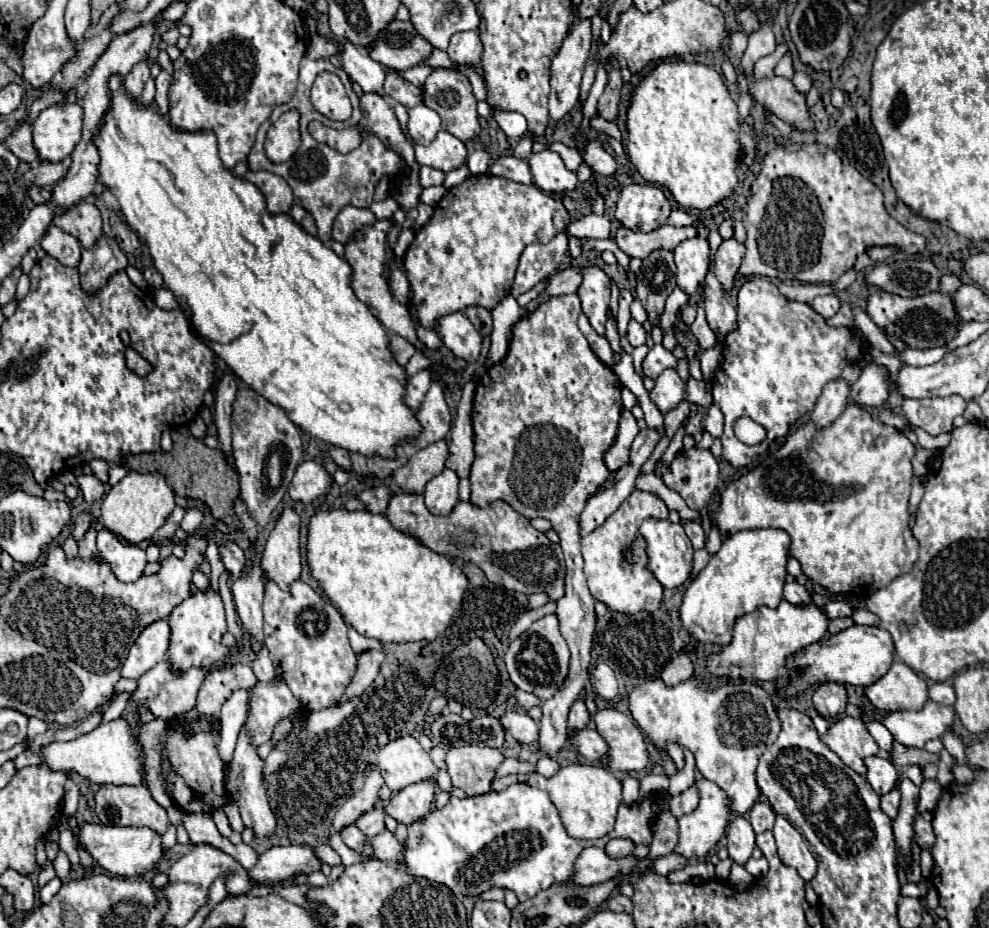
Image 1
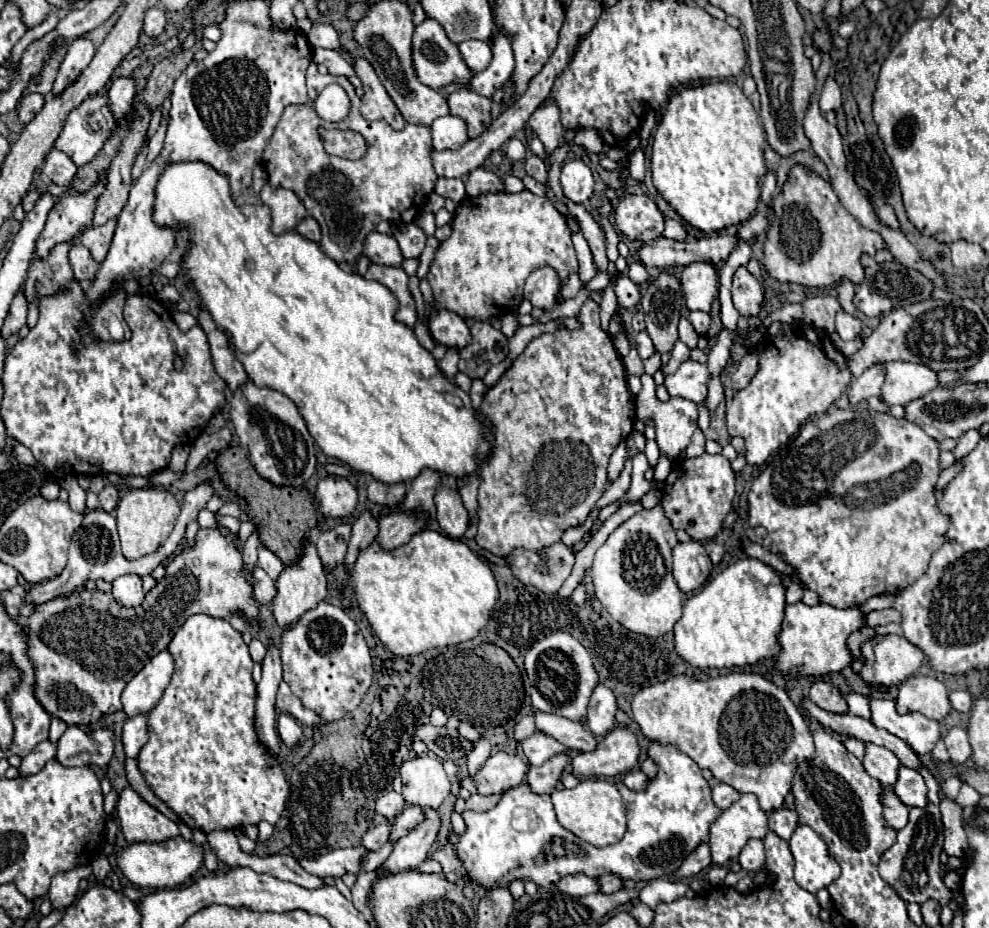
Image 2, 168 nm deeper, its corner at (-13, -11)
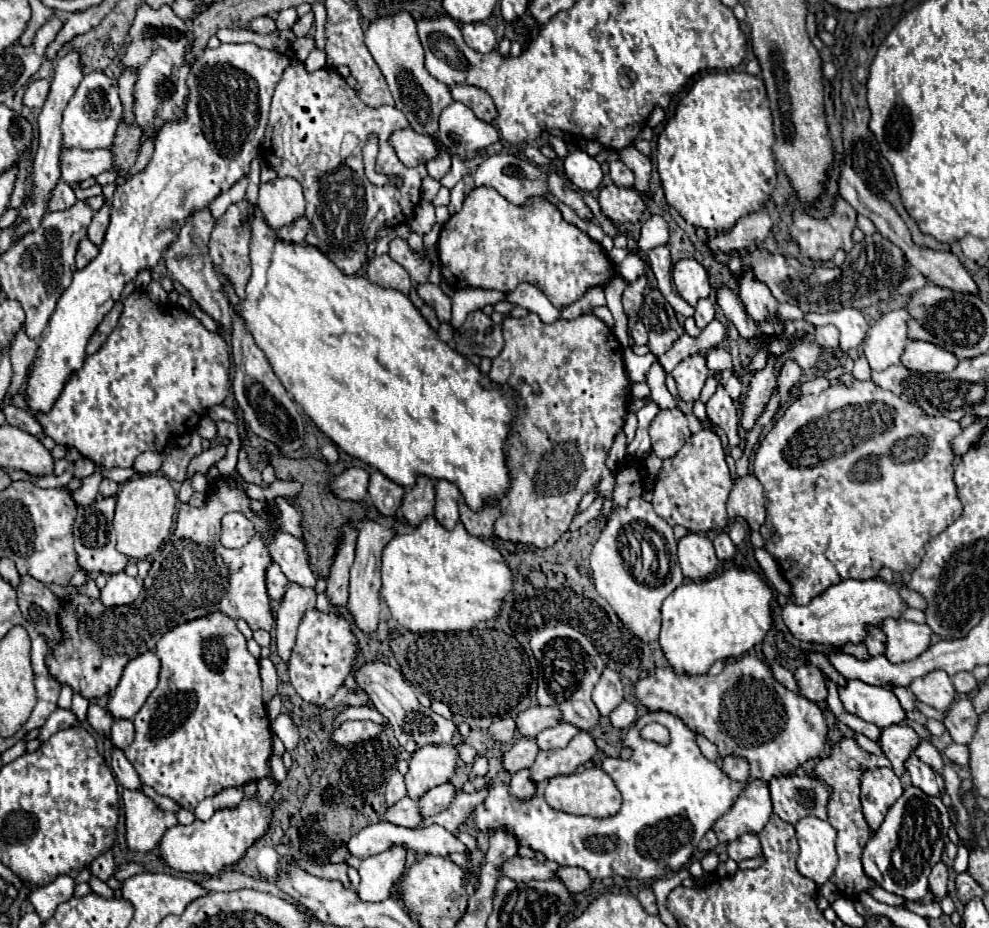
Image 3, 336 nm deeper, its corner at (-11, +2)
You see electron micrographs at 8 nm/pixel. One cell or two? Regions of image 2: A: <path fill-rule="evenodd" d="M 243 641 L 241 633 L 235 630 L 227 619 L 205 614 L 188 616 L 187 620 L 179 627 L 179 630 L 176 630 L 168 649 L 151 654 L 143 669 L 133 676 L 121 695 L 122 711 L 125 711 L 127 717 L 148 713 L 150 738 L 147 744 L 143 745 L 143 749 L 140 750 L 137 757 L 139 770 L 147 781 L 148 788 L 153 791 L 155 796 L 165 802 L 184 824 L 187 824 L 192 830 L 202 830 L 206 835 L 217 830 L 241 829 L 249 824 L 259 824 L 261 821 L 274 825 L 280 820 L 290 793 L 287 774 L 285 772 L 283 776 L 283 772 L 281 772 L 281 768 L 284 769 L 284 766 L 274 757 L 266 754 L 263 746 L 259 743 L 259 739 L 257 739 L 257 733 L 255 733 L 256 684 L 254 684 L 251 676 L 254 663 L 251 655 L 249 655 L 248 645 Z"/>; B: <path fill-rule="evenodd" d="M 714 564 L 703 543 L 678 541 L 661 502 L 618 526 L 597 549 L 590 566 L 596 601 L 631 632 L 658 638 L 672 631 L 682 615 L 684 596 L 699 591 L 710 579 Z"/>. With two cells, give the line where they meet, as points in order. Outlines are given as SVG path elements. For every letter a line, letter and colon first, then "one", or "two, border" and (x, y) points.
A: two, border (168, 649), (172, 656), (173, 673), (162, 695), (148, 713)
B: two, border (678, 541), (671, 548), (671, 574), (678, 590), (683, 596)

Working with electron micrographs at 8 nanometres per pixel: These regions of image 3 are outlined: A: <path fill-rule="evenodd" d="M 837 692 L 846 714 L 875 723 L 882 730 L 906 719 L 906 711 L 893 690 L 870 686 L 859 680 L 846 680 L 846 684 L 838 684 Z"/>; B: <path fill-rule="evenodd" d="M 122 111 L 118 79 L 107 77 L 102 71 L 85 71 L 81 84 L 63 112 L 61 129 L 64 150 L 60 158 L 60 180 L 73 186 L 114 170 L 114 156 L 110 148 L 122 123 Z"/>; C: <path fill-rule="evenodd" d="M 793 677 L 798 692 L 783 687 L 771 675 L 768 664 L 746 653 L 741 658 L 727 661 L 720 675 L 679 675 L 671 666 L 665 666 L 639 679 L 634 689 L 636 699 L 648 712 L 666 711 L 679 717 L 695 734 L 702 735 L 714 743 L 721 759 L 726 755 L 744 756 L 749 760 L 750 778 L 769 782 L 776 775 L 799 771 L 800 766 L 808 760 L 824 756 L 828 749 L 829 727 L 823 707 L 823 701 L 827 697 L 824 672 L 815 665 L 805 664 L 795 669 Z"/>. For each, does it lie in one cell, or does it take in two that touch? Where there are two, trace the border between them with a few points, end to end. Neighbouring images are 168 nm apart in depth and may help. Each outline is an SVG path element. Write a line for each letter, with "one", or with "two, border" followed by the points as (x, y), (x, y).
A: one
B: two, border (64, 148), (87, 149), (109, 149)
C: two, border (797, 693), (810, 700), (822, 705)

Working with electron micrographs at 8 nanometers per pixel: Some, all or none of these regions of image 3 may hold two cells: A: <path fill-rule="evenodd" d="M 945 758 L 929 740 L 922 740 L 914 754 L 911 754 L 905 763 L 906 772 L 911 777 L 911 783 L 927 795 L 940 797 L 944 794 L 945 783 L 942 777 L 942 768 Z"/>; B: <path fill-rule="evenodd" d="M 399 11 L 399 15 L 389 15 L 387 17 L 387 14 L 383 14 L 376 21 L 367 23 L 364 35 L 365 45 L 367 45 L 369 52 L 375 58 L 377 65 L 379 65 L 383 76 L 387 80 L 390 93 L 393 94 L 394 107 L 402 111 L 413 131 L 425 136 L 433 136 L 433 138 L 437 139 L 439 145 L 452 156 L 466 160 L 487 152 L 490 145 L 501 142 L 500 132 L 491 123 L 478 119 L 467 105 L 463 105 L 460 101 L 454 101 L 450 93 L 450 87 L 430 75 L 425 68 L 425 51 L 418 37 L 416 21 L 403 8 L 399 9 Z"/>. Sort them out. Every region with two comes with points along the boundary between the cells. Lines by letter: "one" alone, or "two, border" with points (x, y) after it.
A: two, border (913, 754), (916, 754), (941, 774)
B: two, border (454, 101), (440, 113), (437, 138)

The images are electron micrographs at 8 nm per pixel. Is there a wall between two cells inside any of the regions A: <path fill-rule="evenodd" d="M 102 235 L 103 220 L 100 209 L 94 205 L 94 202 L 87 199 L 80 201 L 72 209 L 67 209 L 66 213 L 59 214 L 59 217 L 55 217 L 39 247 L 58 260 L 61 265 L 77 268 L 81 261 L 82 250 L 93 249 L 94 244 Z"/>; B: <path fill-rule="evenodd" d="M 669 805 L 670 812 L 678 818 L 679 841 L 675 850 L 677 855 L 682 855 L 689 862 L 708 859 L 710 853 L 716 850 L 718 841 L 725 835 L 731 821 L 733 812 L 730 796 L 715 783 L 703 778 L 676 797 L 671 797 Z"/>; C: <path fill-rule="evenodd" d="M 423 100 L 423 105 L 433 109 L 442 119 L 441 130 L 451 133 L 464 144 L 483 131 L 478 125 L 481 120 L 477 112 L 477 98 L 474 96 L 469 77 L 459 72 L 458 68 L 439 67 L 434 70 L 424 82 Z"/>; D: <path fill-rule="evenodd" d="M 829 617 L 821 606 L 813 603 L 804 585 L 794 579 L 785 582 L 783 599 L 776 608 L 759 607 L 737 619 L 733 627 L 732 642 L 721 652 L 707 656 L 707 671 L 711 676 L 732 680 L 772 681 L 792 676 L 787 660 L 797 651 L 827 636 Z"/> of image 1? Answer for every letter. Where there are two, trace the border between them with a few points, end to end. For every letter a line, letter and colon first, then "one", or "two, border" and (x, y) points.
A: two, border (52, 224), (69, 232), (83, 248)
B: two, border (695, 783), (699, 796), (697, 806), (689, 813), (684, 813), (678, 818)
C: one
D: two, border (783, 598), (785, 597), (795, 604), (813, 603)

